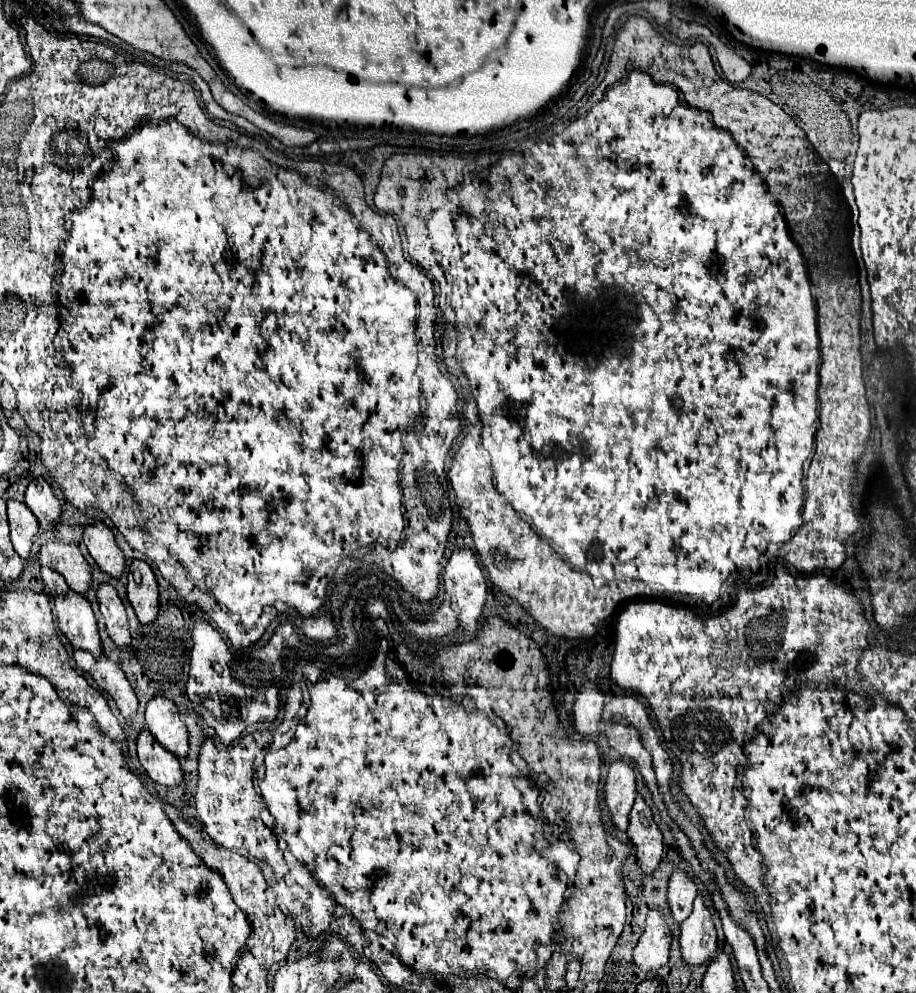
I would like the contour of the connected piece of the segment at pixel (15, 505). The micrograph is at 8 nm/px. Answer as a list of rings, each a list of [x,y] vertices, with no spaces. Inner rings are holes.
[[[8,500],[8,520],[10,520],[10,538],[20,554],[20,558],[28,560],[32,538],[40,532],[40,524],[30,508],[26,508],[24,502]]]

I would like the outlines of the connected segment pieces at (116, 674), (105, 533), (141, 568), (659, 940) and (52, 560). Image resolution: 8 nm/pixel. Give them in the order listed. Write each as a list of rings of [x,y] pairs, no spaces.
[[[74,650],[74,660],[82,672],[90,674],[94,682],[114,698],[126,722],[132,722],[138,710],[138,698],[134,694],[134,688],[128,684],[122,668],[106,656],[102,656],[102,660],[94,660],[94,656],[82,650]]]
[[[96,522],[84,530],[84,544],[96,564],[112,578],[120,578],[128,566],[124,552],[116,546],[112,530],[104,522]]]
[[[134,560],[128,568],[128,600],[140,624],[152,624],[158,618],[158,584],[150,564]]]
[[[650,910],[646,930],[640,936],[636,948],[632,950],[634,964],[642,968],[642,972],[646,974],[658,974],[658,970],[668,964],[670,940],[672,940],[670,928],[666,926],[660,910]]]
[[[48,542],[40,550],[40,564],[60,572],[66,578],[70,590],[86,594],[92,584],[90,566],[76,546],[64,542]]]

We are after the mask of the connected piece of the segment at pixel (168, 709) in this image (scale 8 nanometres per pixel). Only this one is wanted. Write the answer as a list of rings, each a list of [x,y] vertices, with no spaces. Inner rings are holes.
[[[164,696],[152,698],[146,708],[146,728],[168,752],[178,758],[188,756],[188,730],[174,702]]]

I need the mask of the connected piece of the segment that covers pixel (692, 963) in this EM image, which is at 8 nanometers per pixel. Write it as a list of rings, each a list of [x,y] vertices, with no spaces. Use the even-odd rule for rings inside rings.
[[[698,896],[694,900],[694,912],[680,924],[680,954],[694,972],[700,964],[706,964],[716,952],[716,928],[710,910]]]

